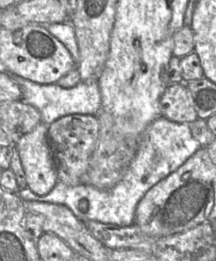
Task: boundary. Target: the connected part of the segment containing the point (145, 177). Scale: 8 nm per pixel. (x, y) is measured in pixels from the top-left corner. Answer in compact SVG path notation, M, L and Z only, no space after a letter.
M160 116L143 132L136 155L122 179L110 190L100 190L91 185L68 186L60 181L45 195L37 195L28 187L18 190L22 201L38 201L61 204L68 207L80 220L93 220L117 226L134 223L135 210L145 193L160 180L177 170L199 148L200 143L192 136L189 125L177 123Z

